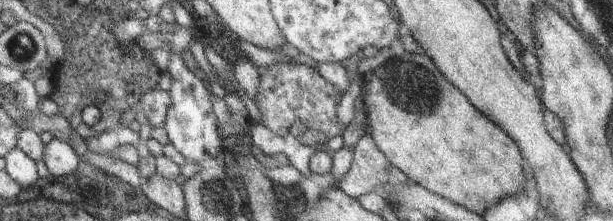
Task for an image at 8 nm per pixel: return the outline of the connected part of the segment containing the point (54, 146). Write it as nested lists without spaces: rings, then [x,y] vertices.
[[[53,138],[45,145],[42,157],[43,163],[52,177],[65,177],[80,167],[80,158],[71,148],[69,142]]]

